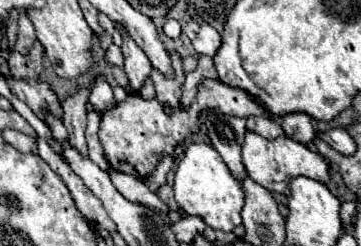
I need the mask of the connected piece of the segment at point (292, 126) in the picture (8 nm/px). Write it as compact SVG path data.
M287 114L279 120L285 136L289 136L295 142L311 144L315 140L315 128L313 120L307 114Z

